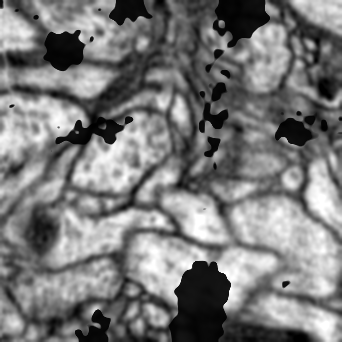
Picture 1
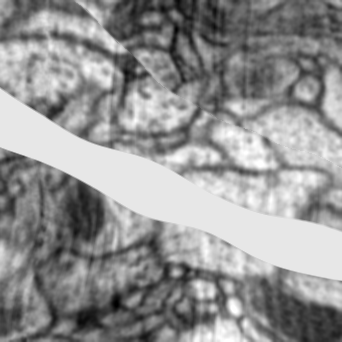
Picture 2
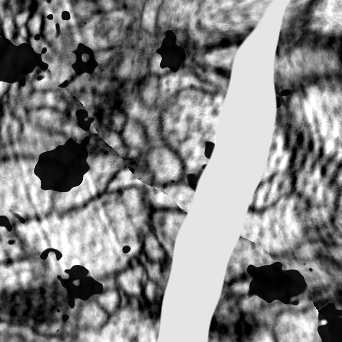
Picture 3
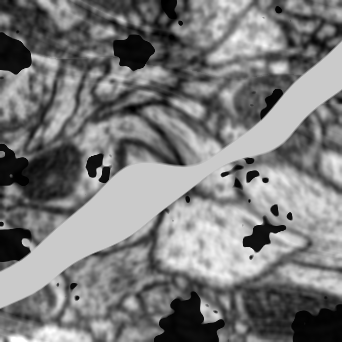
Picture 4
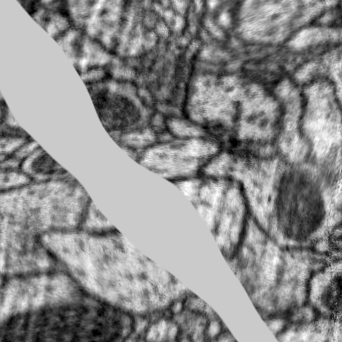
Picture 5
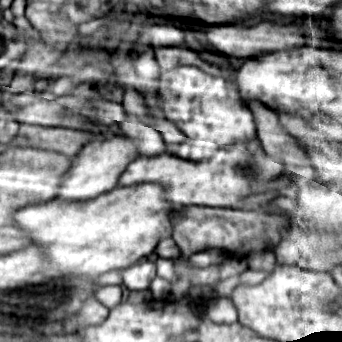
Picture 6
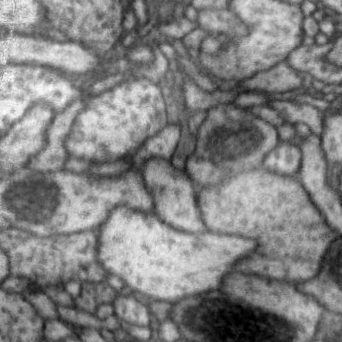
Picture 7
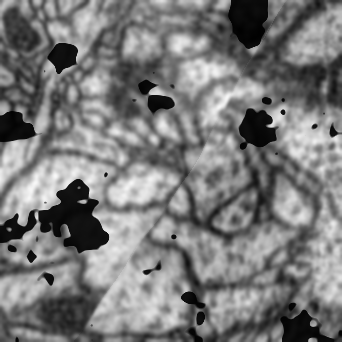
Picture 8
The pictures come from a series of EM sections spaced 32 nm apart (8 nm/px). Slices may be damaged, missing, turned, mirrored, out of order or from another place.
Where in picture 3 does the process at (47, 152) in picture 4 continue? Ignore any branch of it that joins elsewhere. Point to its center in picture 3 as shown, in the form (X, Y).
(279, 227)

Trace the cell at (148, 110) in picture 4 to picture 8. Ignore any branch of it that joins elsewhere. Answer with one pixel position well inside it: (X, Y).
(145, 181)

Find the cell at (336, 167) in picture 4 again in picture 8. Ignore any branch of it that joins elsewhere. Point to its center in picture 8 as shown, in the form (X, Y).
(62, 120)

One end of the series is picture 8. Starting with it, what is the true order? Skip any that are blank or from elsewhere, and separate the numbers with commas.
8, 3, 6, 1, 2, 7, 5, 4

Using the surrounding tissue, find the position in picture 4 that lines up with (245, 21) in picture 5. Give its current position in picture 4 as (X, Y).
(85, 0)

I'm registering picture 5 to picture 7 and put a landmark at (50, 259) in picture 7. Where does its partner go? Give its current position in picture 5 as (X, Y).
(271, 272)

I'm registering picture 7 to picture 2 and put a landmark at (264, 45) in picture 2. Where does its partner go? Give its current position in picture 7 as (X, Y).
(245, 104)

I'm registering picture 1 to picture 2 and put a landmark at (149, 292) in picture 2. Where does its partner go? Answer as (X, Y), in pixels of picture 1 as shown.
(106, 306)

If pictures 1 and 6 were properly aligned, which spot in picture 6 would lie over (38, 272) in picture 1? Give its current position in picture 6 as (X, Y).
(256, 205)

